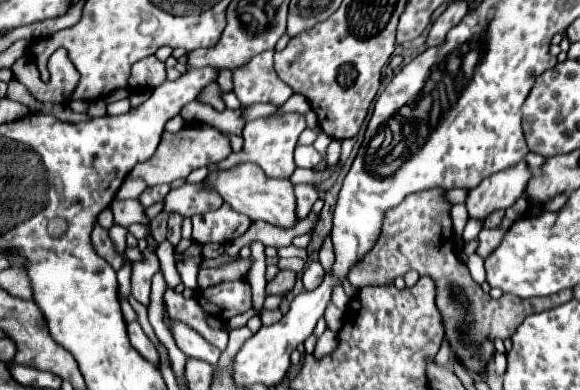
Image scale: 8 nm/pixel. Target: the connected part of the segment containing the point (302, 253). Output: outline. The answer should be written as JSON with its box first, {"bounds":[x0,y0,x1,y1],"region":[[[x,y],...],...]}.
{"bounds":[277,245,307,261],"region":[[[293,245],[287,247],[281,247],[277,249],[277,255],[281,258],[289,257],[301,257],[305,261],[307,260],[307,252],[304,248],[297,248]]]}

